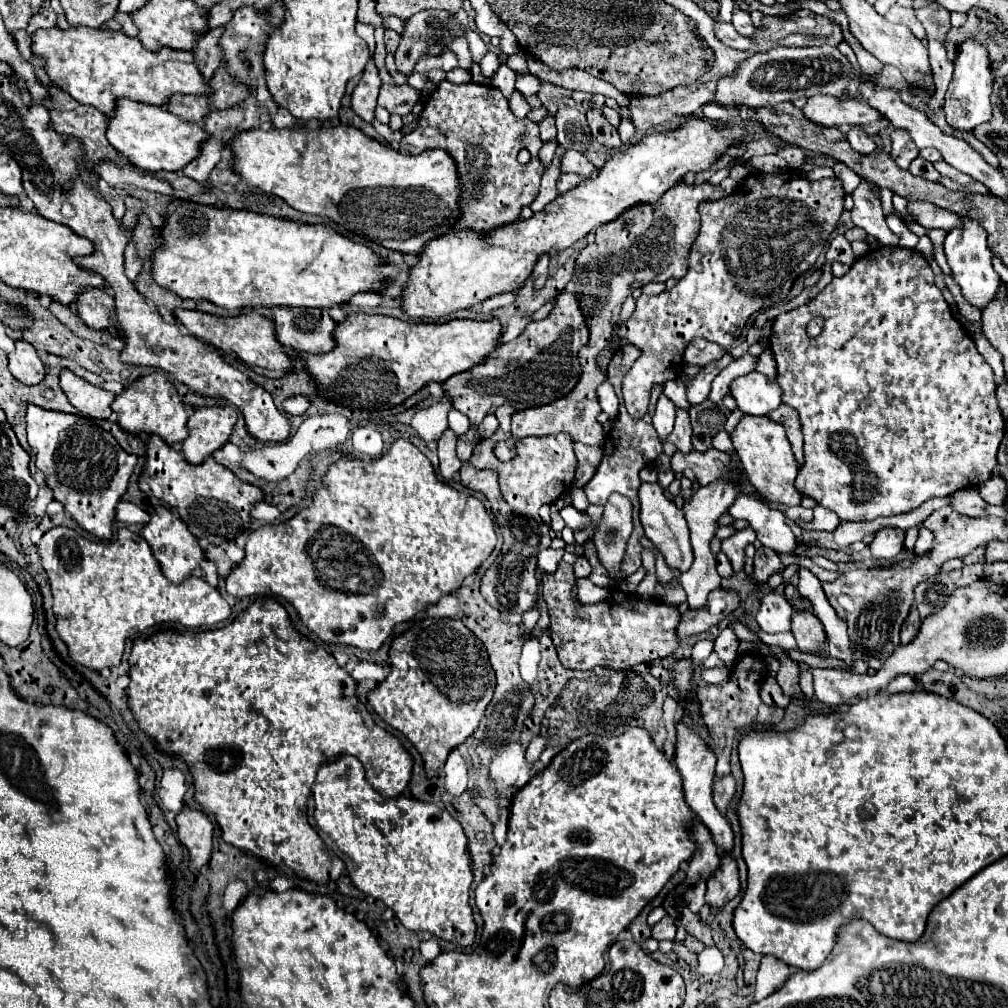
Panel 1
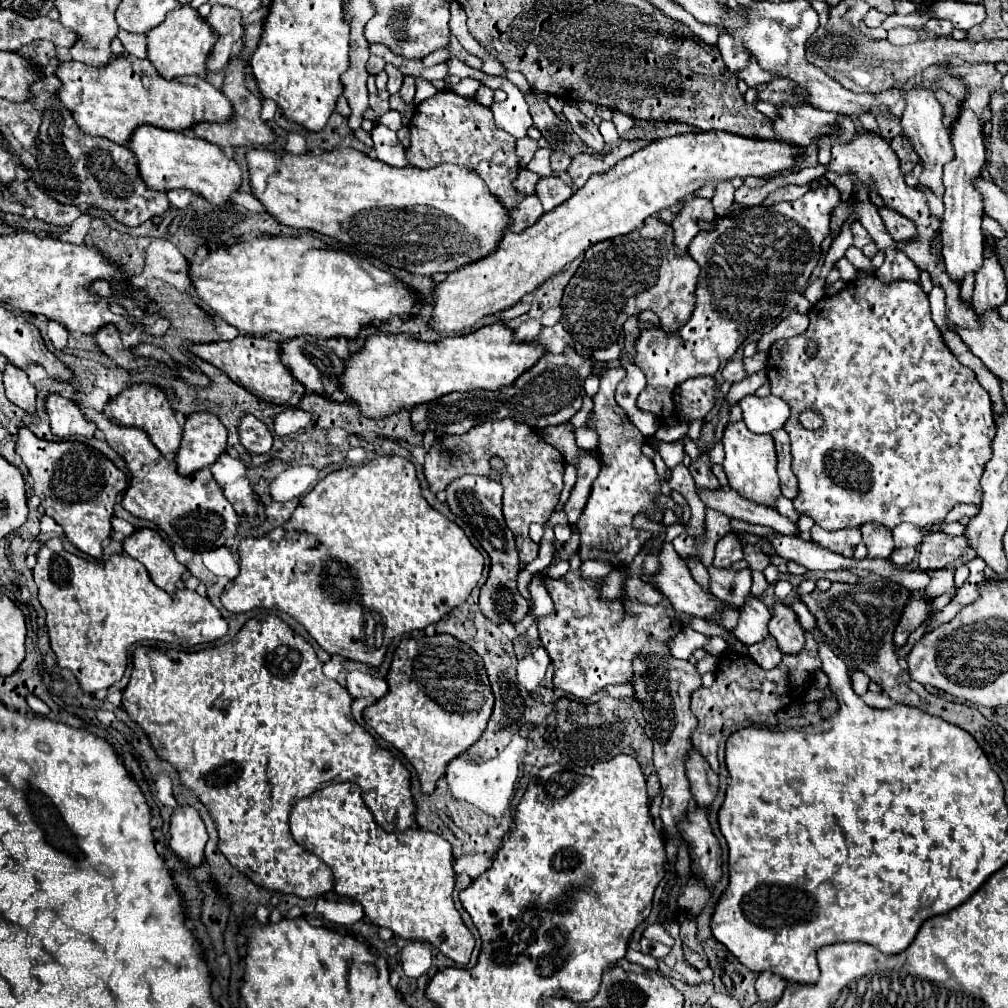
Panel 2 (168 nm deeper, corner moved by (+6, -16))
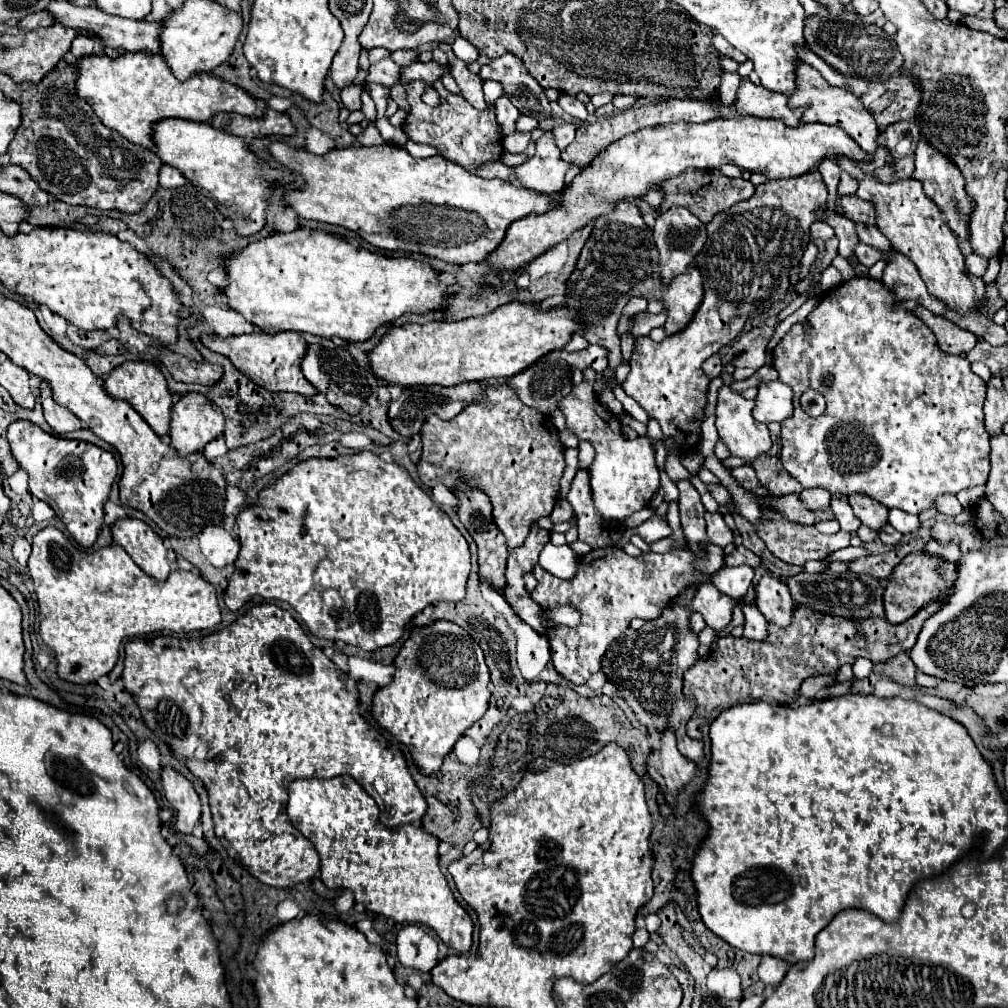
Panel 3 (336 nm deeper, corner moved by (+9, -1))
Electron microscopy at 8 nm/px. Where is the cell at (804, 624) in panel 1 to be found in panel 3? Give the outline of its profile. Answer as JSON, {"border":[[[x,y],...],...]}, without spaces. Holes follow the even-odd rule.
{"border":[[[762,575],[756,583],[756,607],[766,621],[780,627],[790,625],[790,617],[794,615],[794,601],[786,583],[772,575]]]}

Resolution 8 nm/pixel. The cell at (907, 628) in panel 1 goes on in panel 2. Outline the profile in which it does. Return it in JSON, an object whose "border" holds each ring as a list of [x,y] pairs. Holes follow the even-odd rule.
{"border":[[[913,592],[913,596],[909,598],[905,612],[901,616],[899,626],[895,628],[895,646],[903,648],[907,644],[909,634],[927,618],[931,610],[931,604],[927,604],[927,600],[923,596],[917,596],[917,592]]]}

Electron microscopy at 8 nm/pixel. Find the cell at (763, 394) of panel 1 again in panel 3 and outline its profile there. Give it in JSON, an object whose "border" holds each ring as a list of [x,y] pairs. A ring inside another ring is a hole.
{"border":[[[768,381],[758,387],[754,419],[760,423],[782,423],[792,417],[792,389],[780,381]]]}

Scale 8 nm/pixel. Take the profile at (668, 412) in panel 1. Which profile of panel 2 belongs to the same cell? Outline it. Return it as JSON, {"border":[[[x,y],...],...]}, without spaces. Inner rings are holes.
{"border":[[[651,438],[651,440],[653,440],[653,444],[655,444],[655,450],[661,454],[661,458],[665,460],[665,464],[667,464],[669,468],[677,466],[677,464],[683,460],[683,442],[681,442],[681,440],[679,440],[679,442],[673,442],[673,444],[661,442],[661,440],[657,440],[657,438]]]}

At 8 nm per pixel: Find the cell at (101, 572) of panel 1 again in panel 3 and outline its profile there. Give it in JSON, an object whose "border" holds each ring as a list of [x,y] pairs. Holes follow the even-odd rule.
{"border":[[[46,527],[42,531],[36,533],[36,537],[32,539],[32,555],[28,559],[28,569],[30,569],[30,577],[34,581],[34,591],[36,591],[36,601],[38,601],[38,607],[40,607],[40,637],[42,641],[56,653],[56,661],[58,661],[58,667],[56,667],[56,673],[62,681],[70,681],[70,683],[94,683],[98,677],[102,675],[108,675],[112,671],[112,667],[116,665],[118,661],[118,651],[120,651],[120,645],[124,643],[124,639],[128,637],[138,637],[138,635],[144,635],[144,633],[154,633],[154,631],[172,631],[172,633],[188,633],[188,631],[202,631],[202,629],[212,629],[216,627],[220,621],[222,621],[222,615],[220,615],[220,607],[218,607],[218,599],[216,599],[216,591],[214,587],[200,575],[200,573],[192,573],[192,571],[172,571],[170,577],[160,583],[152,577],[148,577],[130,557],[126,551],[122,551],[122,547],[118,545],[110,545],[110,547],[104,547],[104,555],[100,551],[94,551],[94,553],[86,553],[86,551],[80,551],[78,547],[72,545],[72,541],[62,533],[58,531],[56,527]]]}

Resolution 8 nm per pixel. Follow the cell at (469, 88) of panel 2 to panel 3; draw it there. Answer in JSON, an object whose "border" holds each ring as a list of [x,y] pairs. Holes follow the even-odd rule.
{"border":[[[504,53],[502,57],[494,59],[490,65],[484,65],[480,69],[482,79],[494,79],[500,81],[504,87],[504,93],[510,97],[512,105],[538,121],[544,121],[550,117],[550,101],[544,95],[544,89],[540,83],[526,71],[524,63],[512,55]]]}

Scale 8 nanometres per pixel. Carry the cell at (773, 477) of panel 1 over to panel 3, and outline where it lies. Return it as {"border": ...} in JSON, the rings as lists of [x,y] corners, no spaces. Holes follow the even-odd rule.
{"border":[[[728,385],[720,387],[718,401],[716,401],[716,429],[718,429],[718,435],[726,443],[726,447],[730,449],[732,455],[746,459],[748,463],[754,461],[758,455],[762,455],[764,451],[768,451],[772,447],[768,427],[764,423],[754,421],[752,409],[754,409],[754,401],[744,399],[738,391],[730,389]]]}

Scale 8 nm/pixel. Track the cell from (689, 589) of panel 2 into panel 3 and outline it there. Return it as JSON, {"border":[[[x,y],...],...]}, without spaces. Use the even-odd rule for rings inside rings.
{"border":[[[710,583],[700,585],[696,595],[694,595],[694,599],[692,599],[692,611],[702,613],[706,625],[710,625],[714,631],[724,629],[730,623],[734,605],[736,605],[734,599],[722,595]]]}

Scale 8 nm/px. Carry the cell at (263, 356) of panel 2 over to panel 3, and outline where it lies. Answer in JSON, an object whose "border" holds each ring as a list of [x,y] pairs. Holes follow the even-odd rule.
{"border":[[[284,331],[276,335],[266,335],[266,333],[250,333],[250,335],[234,335],[234,337],[218,337],[218,335],[204,335],[202,343],[228,357],[238,371],[248,375],[256,385],[268,389],[268,391],[292,391],[300,395],[316,395],[318,391],[306,381],[302,375],[300,363],[306,355],[308,343],[300,333],[294,331]]]}

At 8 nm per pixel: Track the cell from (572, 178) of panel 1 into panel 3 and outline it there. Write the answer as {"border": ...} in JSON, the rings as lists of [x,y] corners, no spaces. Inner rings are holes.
{"border":[[[546,131],[536,141],[536,155],[514,167],[514,173],[522,187],[554,195],[564,189],[564,175],[568,169],[570,165],[560,159],[560,149],[554,143],[552,131]]]}

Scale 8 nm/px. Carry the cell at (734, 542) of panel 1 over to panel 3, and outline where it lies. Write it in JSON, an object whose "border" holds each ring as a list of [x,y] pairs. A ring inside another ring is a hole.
{"border":[[[706,513],[704,515],[706,519],[706,531],[708,531],[708,537],[714,545],[718,547],[726,547],[728,543],[732,543],[732,531],[726,527],[724,519],[720,513]]]}

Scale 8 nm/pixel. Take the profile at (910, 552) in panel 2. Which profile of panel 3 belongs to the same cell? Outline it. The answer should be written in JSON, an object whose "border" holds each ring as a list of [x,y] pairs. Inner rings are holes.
{"border":[[[886,523],[880,531],[878,531],[878,537],[884,545],[896,545],[900,539],[902,539],[902,533],[898,533],[890,523]]]}

